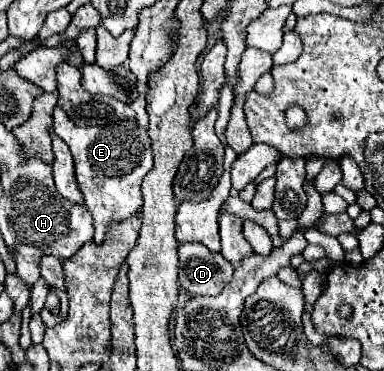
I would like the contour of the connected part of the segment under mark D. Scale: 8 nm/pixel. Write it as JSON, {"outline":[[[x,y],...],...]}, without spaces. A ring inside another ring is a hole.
{"outline":[[[201,243],[179,245],[179,283],[191,295],[217,295],[229,283],[233,267],[223,255],[211,253]]]}

